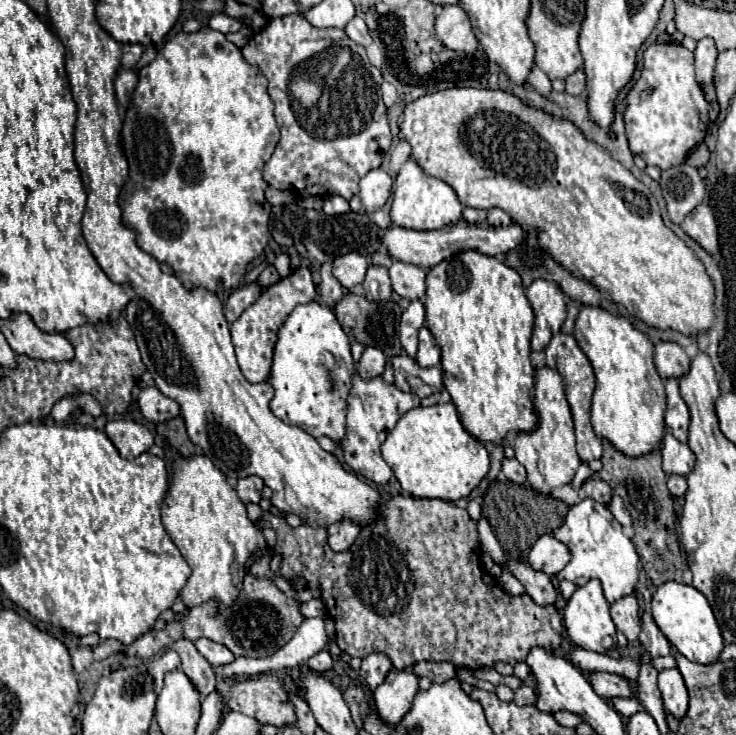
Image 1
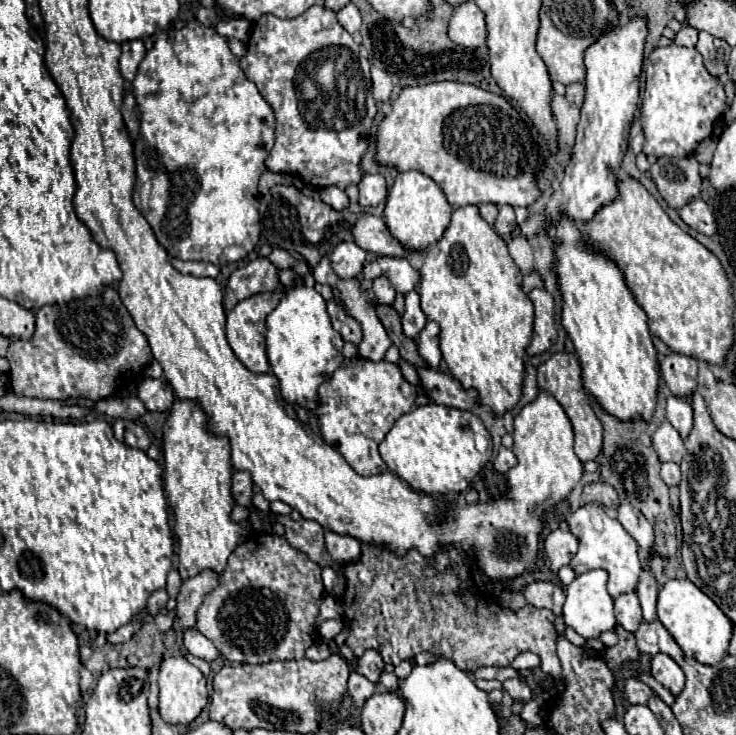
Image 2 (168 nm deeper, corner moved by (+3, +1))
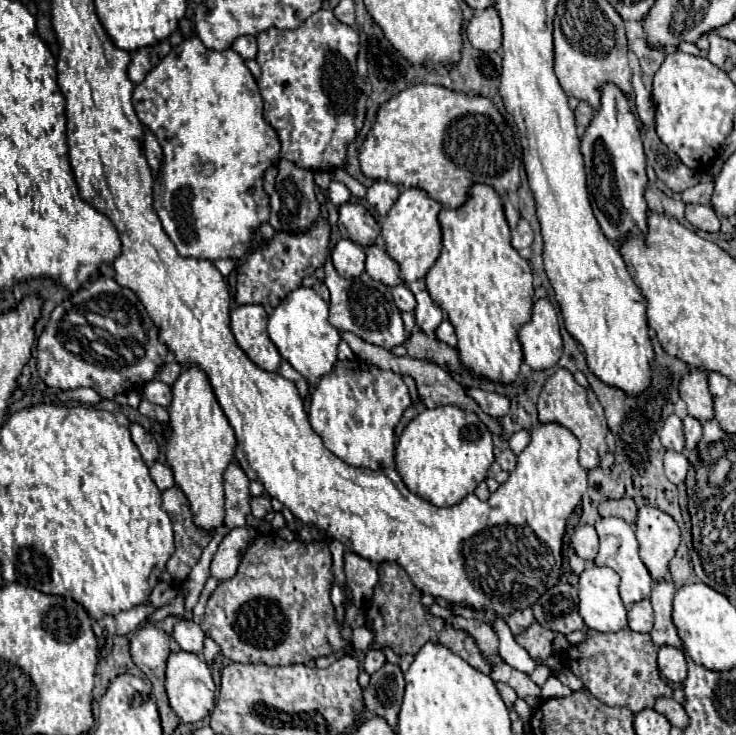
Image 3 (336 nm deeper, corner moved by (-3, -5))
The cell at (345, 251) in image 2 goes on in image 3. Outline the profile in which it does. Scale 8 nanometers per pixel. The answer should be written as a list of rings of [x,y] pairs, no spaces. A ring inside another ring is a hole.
[[[347,238],[337,240],[337,244],[333,246],[333,252],[331,252],[331,260],[333,260],[335,270],[343,278],[355,278],[355,276],[365,272],[363,248],[359,244],[347,240]]]

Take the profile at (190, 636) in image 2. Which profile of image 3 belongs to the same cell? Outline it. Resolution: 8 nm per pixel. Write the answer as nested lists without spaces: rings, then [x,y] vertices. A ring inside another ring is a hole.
[[[181,618],[175,628],[173,628],[173,638],[177,640],[177,644],[187,650],[187,652],[195,652],[195,654],[201,654],[203,650],[203,640],[205,640],[205,634],[203,630],[199,628],[199,624],[195,624],[193,620],[187,620],[187,618]]]

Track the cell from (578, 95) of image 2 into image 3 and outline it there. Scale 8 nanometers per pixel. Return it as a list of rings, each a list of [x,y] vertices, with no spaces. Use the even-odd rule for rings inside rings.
[[[579,102],[577,110],[575,110],[575,118],[577,118],[577,124],[579,126],[587,128],[589,122],[591,122],[591,118],[593,118],[593,108],[587,102]]]

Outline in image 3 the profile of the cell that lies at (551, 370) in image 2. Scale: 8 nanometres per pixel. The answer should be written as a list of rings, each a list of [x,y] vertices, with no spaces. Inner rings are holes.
[[[565,368],[557,370],[543,386],[541,396],[537,400],[537,408],[539,408],[539,422],[541,424],[561,424],[567,430],[571,430],[581,448],[579,448],[579,464],[585,470],[597,468],[601,458],[607,452],[607,442],[605,442],[605,434],[607,434],[607,422],[605,422],[605,414],[603,414],[603,406],[599,404],[599,400],[595,398],[593,390],[585,390],[583,386],[579,386],[573,378],[573,374]]]

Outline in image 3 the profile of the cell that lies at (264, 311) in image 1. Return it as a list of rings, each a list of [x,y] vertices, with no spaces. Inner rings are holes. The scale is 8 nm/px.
[[[247,304],[231,312],[231,330],[243,352],[263,370],[275,372],[281,366],[281,354],[267,334],[267,312],[263,306]]]

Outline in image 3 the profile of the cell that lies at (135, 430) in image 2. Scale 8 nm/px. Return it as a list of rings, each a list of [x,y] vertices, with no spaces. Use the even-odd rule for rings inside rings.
[[[131,424],[129,430],[131,430],[131,440],[139,448],[145,464],[147,466],[153,466],[155,460],[157,460],[157,454],[159,454],[159,448],[157,448],[155,438],[143,426],[139,426],[139,424]]]

